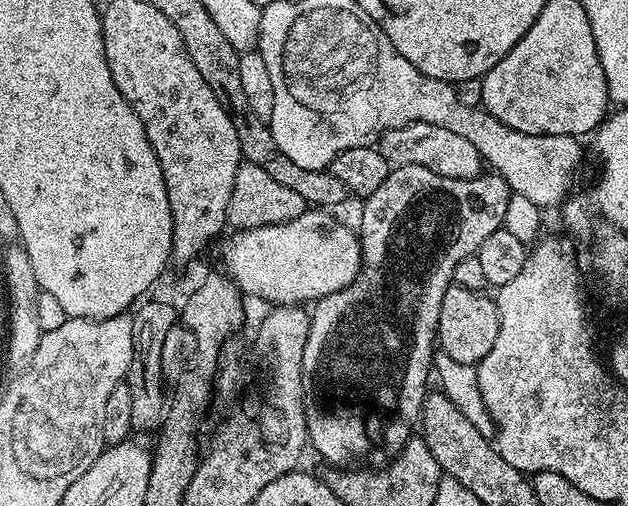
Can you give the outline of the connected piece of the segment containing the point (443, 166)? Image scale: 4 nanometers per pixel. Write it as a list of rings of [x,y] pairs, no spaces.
[[[417,122],[390,130],[378,139],[376,148],[391,167],[416,164],[420,168],[428,168],[428,172],[456,180],[477,178],[484,170],[480,152],[476,152],[471,142],[464,140],[464,136],[456,136],[456,132],[448,132],[448,128],[436,128],[436,124]]]

